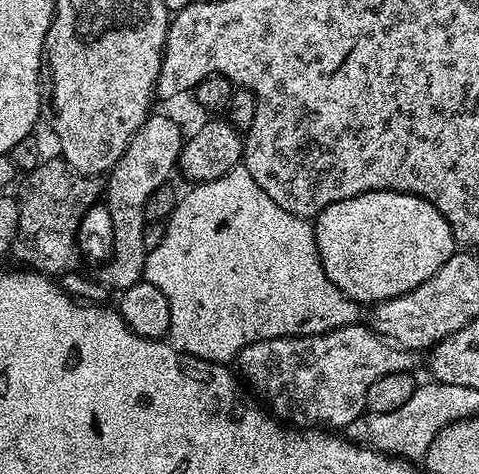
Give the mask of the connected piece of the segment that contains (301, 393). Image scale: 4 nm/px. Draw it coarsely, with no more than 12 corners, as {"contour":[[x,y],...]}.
{"contour":[[366,325],[251,342],[235,364],[278,421],[345,430],[410,349]]}

